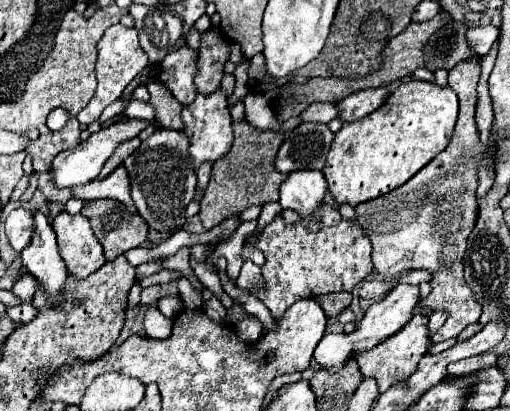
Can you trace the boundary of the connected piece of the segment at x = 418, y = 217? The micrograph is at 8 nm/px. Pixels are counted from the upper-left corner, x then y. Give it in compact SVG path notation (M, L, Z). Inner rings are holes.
M476 59L462 61L448 73L448 85L458 95L460 113L450 145L444 149L444 153L436 155L402 187L396 187L392 193L356 207L356 221L364 223L364 233L372 243L372 263L380 275L390 277L410 269L424 269L432 275L432 291L428 297L420 299L416 307L448 313L446 323L432 337L434 343L458 337L458 333L466 325L476 323L482 313L480 303L474 299L474 293L468 289L462 273L466 241L478 215L476 169L482 157L482 145L478 141L478 129L474 123L478 77L480 61Z

